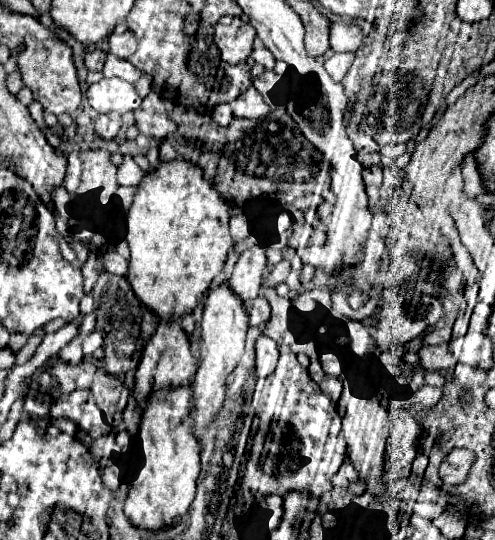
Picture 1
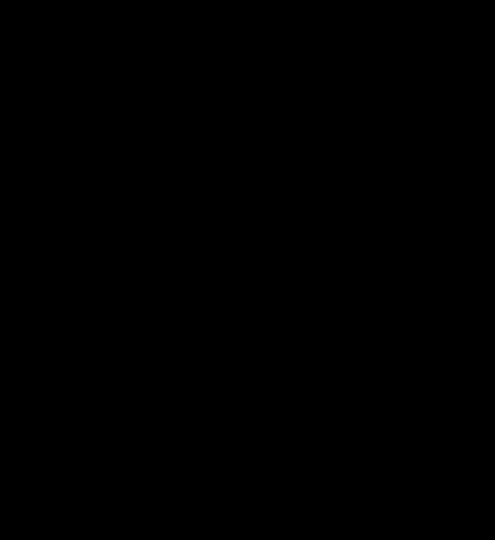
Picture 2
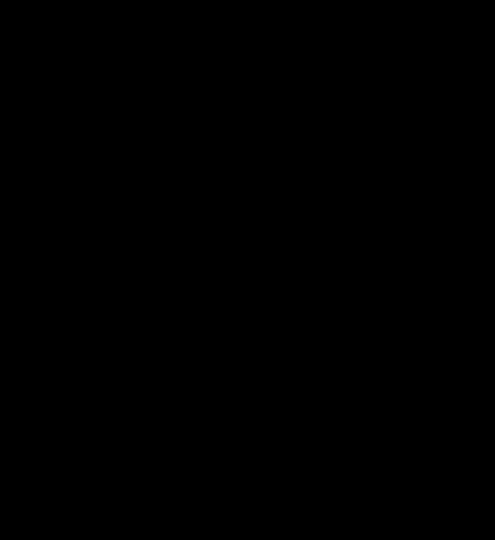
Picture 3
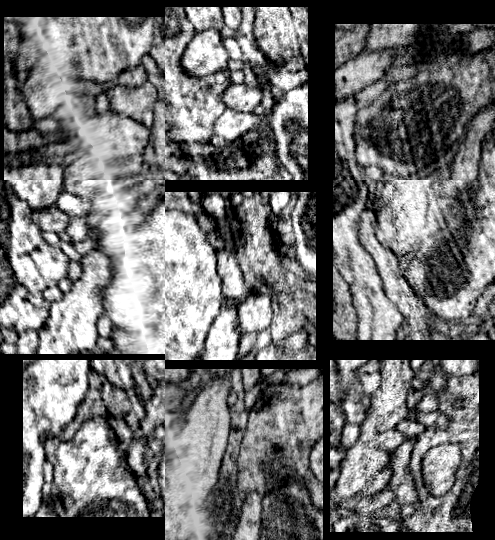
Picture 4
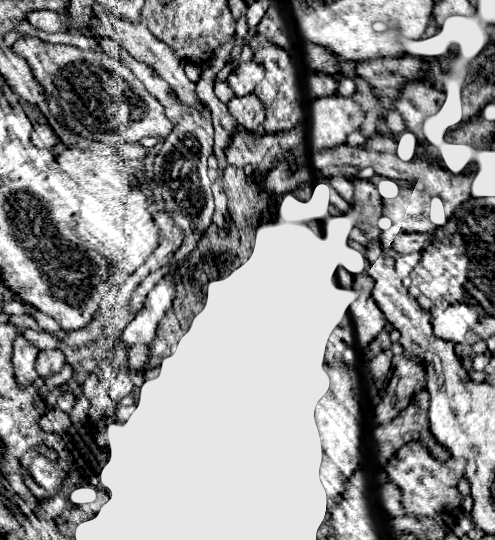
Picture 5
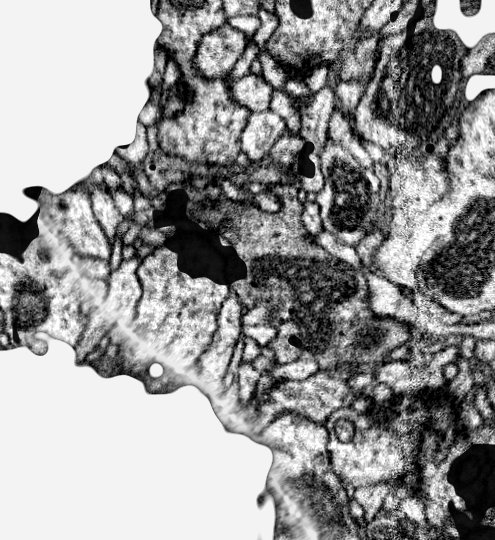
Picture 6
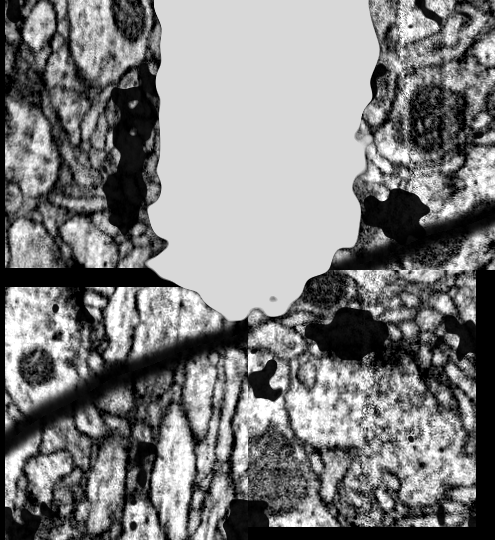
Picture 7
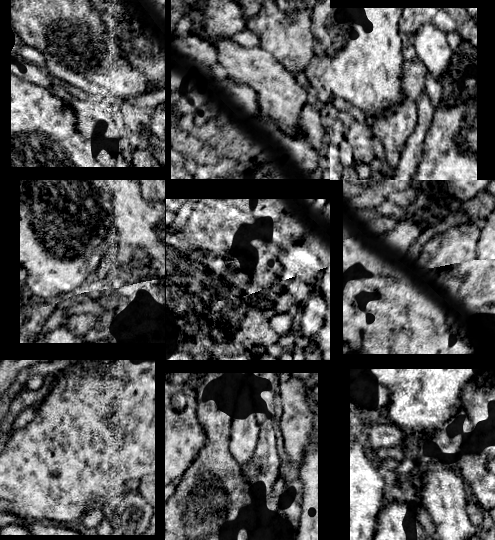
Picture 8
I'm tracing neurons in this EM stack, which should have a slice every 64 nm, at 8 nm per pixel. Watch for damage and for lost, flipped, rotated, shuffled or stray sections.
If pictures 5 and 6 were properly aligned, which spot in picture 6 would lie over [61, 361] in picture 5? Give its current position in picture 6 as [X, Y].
[473, 346]

